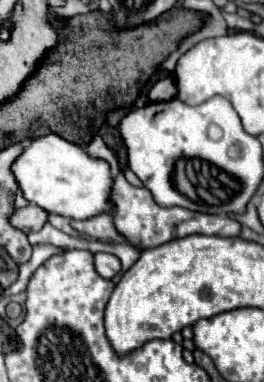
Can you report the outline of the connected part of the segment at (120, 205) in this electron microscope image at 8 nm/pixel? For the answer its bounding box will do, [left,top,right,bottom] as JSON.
[112,173,240,249]

